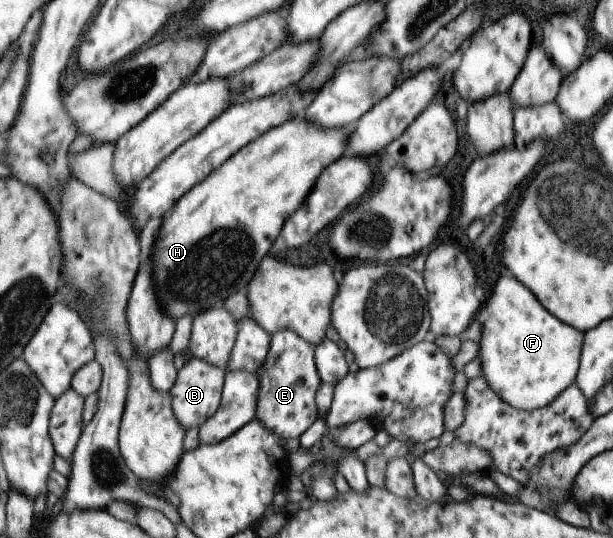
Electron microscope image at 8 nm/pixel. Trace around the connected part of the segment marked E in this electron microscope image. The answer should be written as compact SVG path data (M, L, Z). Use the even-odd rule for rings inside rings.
M288 330L270 336L265 362L256 371L258 393L254 419L284 440L299 438L318 418L315 393L321 384L313 360L313 346Z

